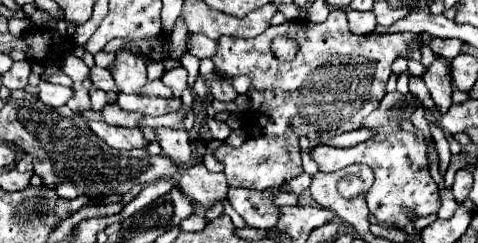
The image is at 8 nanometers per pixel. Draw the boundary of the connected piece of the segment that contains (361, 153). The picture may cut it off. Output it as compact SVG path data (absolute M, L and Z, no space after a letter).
M399 131L393 135L373 135L371 139L355 147L331 147L317 145L311 151L321 173L335 173L352 164L369 165L375 171L375 181L365 193L369 211L379 219L379 223L395 223L399 227L411 223L407 211L415 211L419 217L437 213L441 205L441 195L437 183L431 179L427 169L427 143L423 133Z

